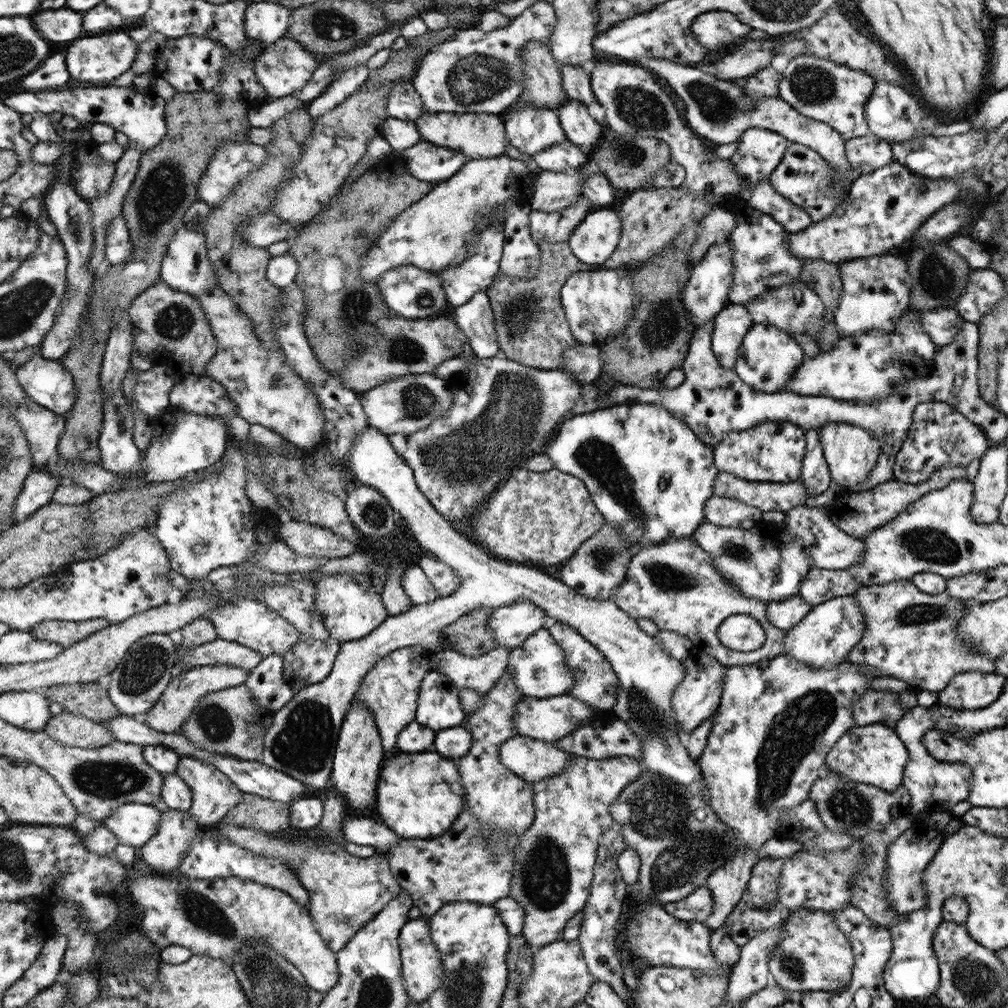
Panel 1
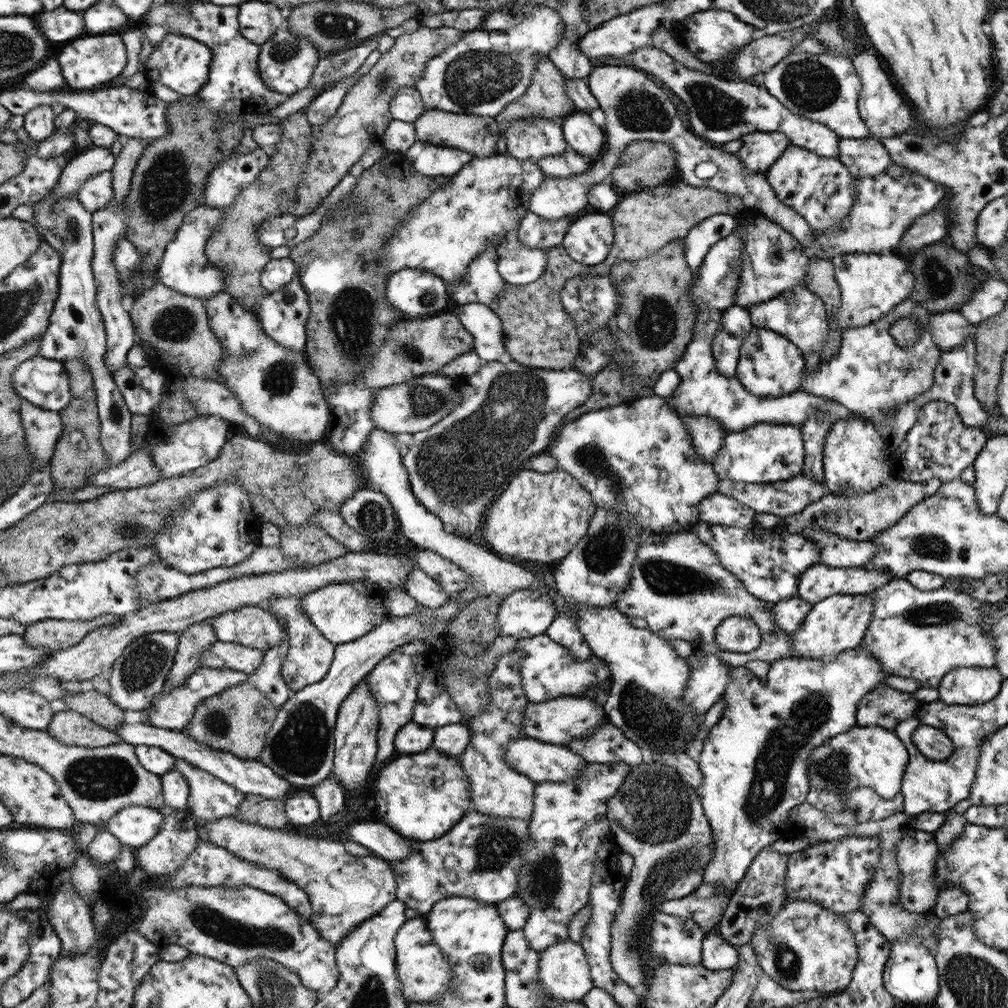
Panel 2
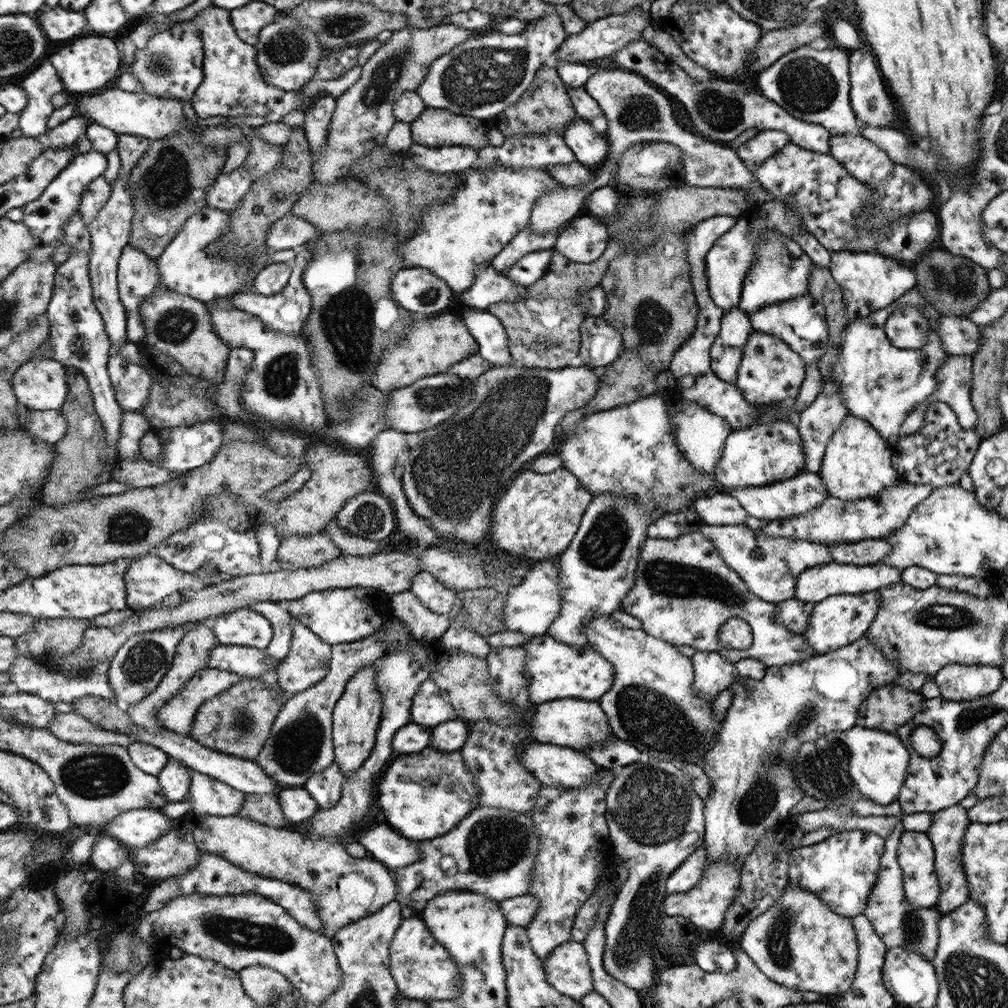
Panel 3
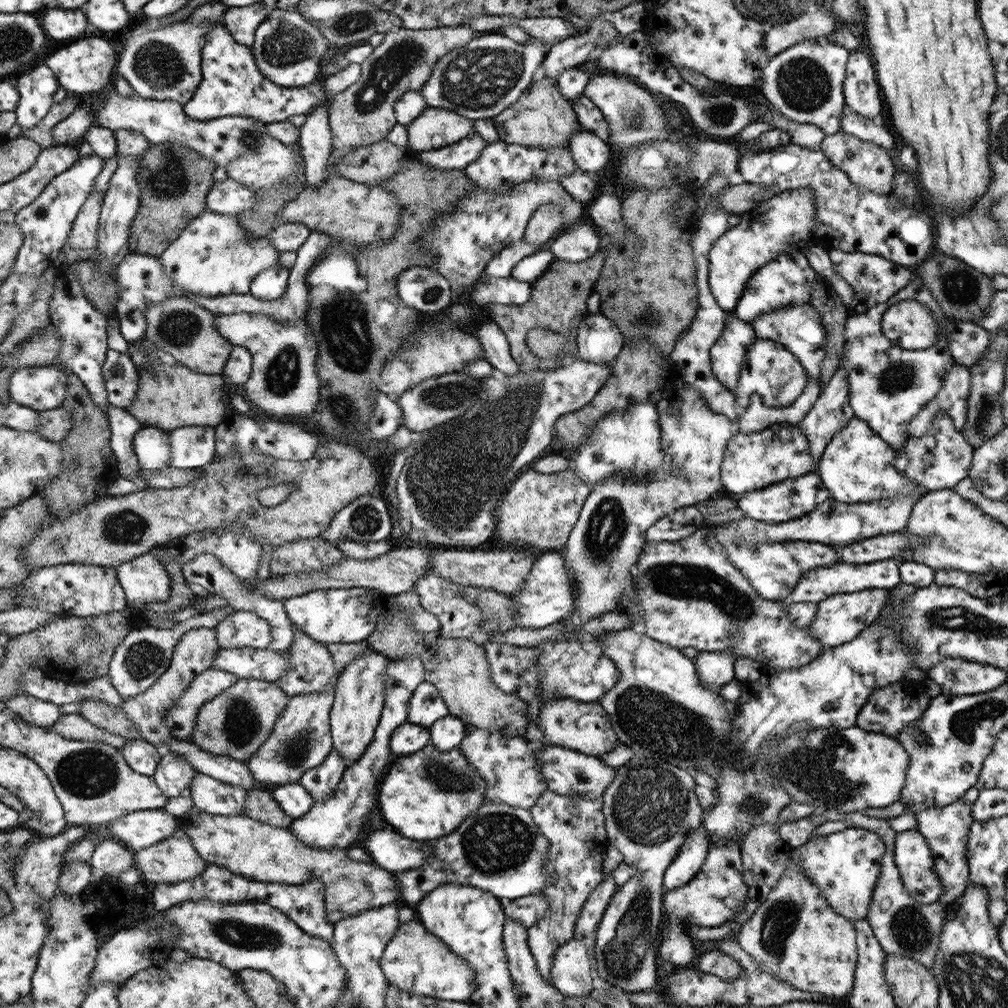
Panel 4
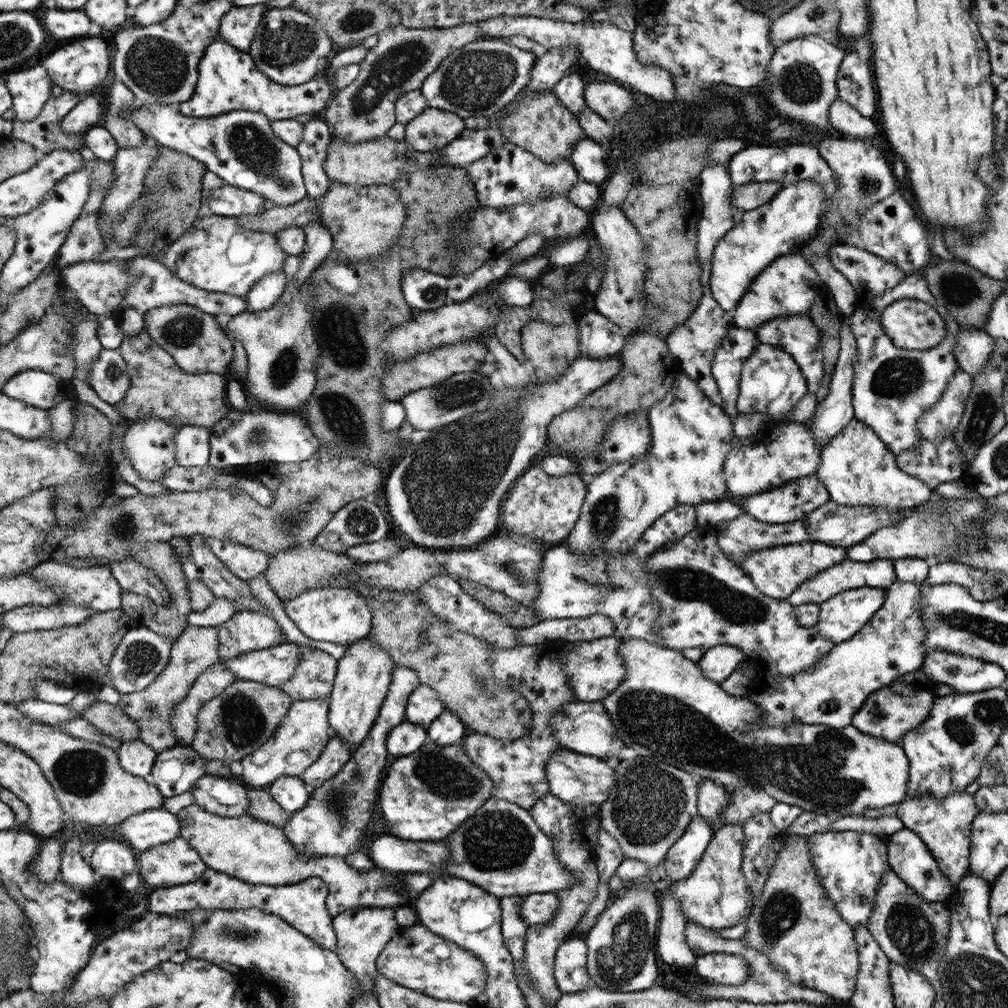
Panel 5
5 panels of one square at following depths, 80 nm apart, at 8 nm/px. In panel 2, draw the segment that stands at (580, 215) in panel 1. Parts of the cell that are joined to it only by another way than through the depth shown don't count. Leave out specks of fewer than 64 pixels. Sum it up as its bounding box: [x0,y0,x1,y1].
[517,211,585,250]

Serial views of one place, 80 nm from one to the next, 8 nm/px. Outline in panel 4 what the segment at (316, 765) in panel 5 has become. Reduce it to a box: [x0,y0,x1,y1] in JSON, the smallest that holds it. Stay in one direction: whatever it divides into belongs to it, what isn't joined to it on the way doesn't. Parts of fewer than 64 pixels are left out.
[300,749,347,801]

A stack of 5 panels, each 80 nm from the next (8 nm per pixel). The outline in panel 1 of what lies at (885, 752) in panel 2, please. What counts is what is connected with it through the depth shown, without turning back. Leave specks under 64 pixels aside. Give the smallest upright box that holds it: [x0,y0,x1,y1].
[818,723,909,792]

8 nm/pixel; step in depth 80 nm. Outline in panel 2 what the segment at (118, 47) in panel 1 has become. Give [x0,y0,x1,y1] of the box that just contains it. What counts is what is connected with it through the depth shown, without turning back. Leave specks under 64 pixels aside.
[59,32,126,90]

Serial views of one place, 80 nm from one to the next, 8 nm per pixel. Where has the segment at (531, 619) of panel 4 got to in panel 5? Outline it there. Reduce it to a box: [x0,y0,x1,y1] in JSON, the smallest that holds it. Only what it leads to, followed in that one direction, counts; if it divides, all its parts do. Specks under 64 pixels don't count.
[530,504,698,646]

